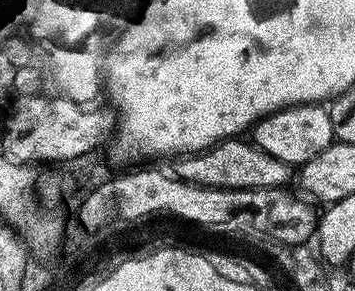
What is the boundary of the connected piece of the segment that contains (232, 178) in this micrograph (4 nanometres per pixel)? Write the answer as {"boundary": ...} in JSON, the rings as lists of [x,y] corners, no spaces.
{"boundary":[[[244,137],[226,138],[223,142],[216,142],[214,146],[206,146],[195,154],[187,154],[176,159],[176,177],[182,182],[194,182],[196,186],[206,186],[207,188],[227,188],[228,190],[246,190],[247,188],[281,188],[286,185],[285,181],[292,179],[295,174],[294,167],[283,160],[275,160],[275,156],[267,156],[258,146],[254,146],[252,141]]]}

